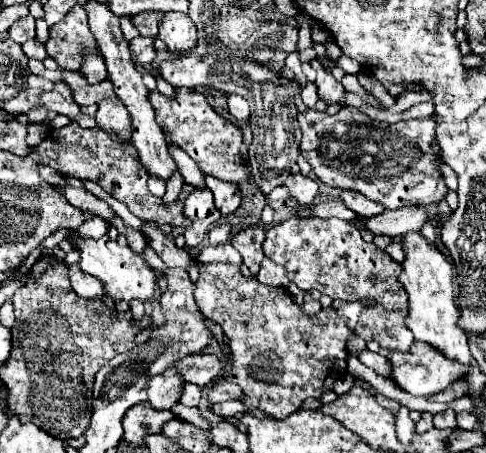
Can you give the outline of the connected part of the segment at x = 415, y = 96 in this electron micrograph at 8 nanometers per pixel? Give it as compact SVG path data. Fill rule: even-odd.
M405 91L405 93L401 93L401 95L399 95L396 103L388 110L392 113L401 113L416 104L419 104L421 102L428 102L431 101L431 99L432 95L431 93L429 93L429 91Z

